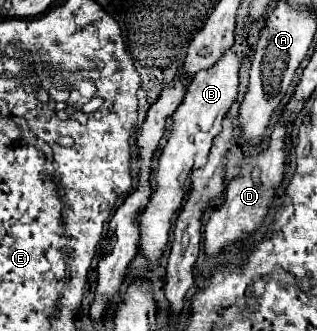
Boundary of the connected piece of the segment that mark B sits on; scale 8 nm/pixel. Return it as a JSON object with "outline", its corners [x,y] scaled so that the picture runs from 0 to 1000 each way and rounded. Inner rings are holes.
{"outline":[[[716,154],[685,196],[672,196],[653,215],[628,215],[609,233],[603,257],[590,263],[590,281],[571,317],[552,329],[552,347],[539,353],[546,378],[539,378],[533,420],[514,438],[508,468],[495,480],[489,571],[470,589],[464,619],[432,644],[438,716],[445,716],[438,752],[445,752],[445,770],[476,795],[495,795],[527,746],[539,662],[565,637],[584,583],[603,571],[603,517],[647,498],[666,450],[666,426],[697,396],[697,366],[748,299],[754,202],[760,202],[754,172],[735,154]]]}

